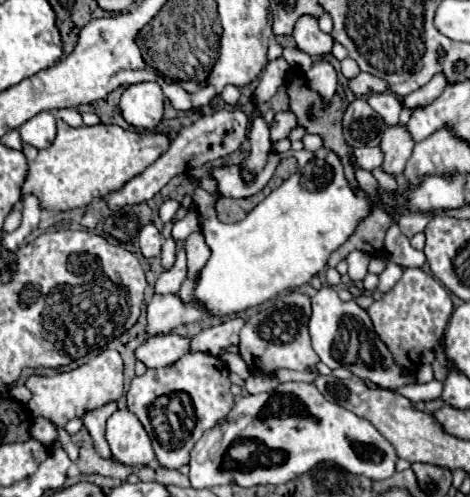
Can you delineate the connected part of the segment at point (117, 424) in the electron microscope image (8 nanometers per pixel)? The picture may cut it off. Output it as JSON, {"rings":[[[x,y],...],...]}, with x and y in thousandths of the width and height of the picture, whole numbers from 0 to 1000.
{"rings":[[[249,823],[228,843],[223,879],[236,899],[240,924],[262,936],[300,940],[330,924],[313,867],[274,823]]]}

